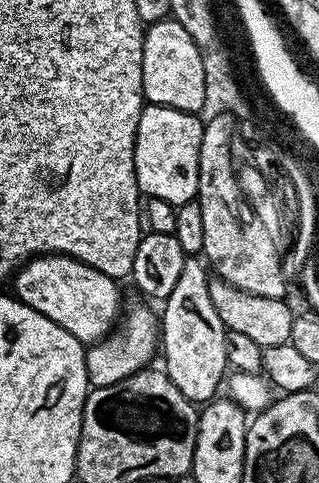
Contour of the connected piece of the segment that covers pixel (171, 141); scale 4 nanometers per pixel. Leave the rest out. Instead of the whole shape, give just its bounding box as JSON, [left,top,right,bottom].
[134,103,204,204]

